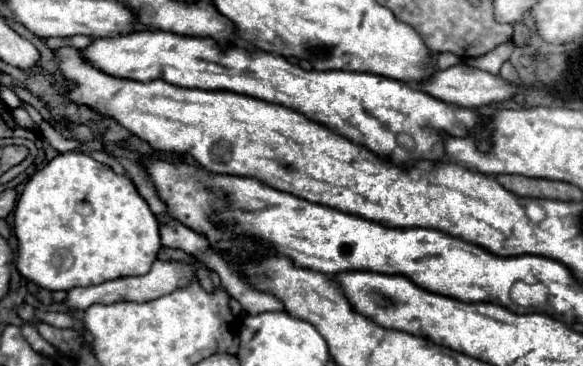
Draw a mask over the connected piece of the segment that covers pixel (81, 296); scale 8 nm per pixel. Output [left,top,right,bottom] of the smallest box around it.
[64,260,194,310]

